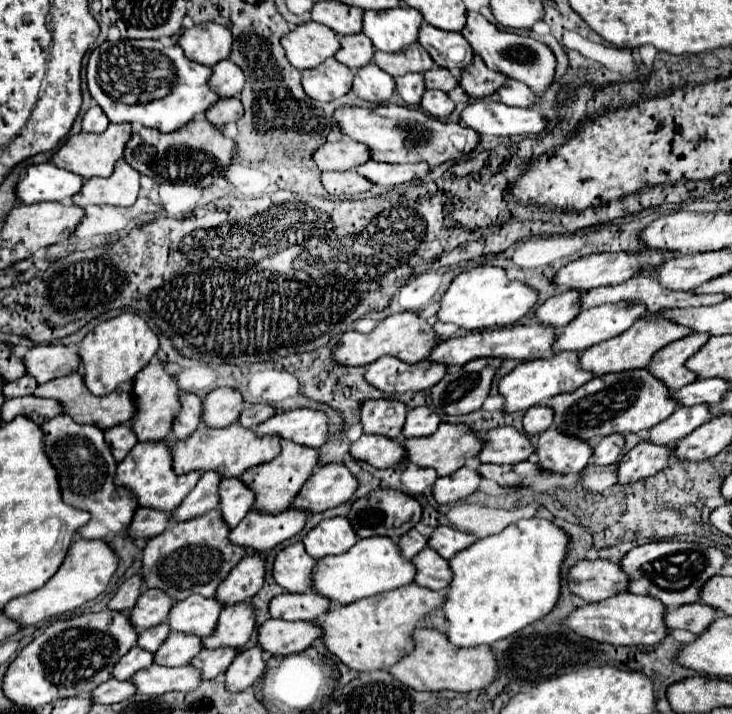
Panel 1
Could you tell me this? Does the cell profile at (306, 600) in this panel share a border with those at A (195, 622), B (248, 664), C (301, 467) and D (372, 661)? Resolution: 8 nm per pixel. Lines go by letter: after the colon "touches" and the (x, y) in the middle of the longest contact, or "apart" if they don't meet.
A: apart
B: apart
C: apart
D: touches (323, 613)

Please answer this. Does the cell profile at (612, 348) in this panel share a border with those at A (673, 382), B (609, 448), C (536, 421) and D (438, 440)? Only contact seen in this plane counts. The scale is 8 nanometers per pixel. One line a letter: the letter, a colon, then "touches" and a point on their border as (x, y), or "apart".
A: touches (664, 346)
B: apart
C: apart
D: apart

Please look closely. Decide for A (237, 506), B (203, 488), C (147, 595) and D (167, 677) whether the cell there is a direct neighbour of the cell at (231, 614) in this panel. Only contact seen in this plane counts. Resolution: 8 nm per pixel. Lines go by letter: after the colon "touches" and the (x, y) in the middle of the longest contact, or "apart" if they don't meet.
A: apart
B: apart
C: apart
D: apart

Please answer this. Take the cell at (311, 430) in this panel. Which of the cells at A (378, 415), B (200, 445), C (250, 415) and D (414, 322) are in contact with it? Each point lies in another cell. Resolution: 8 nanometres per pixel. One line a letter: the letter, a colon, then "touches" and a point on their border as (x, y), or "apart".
A: apart
B: touches (265, 437)
C: touches (263, 421)
D: apart

